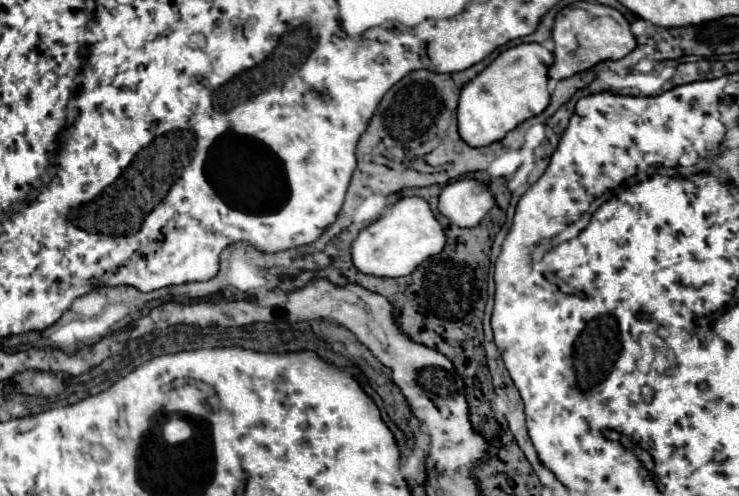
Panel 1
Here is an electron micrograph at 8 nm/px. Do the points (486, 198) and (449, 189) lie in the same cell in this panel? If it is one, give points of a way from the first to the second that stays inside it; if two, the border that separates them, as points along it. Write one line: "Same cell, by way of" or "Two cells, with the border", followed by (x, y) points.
Same cell, by way of (466, 197)

